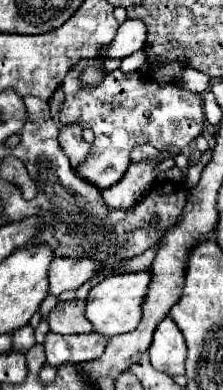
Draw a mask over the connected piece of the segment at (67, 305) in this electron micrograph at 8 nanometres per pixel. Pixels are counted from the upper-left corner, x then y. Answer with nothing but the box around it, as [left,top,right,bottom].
[47,301,91,335]

